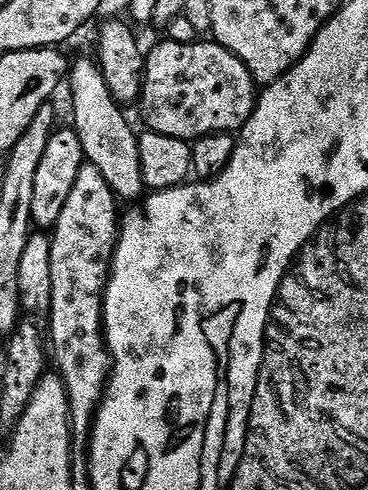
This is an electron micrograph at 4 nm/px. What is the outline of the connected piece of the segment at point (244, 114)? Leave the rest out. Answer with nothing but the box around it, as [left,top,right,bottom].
[140,41,256,141]

